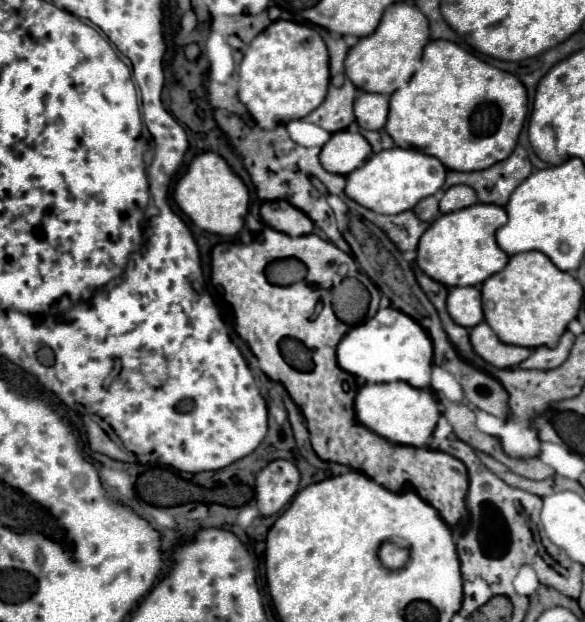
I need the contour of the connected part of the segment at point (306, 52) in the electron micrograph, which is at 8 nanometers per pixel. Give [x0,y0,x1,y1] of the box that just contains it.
[237,20,329,128]

